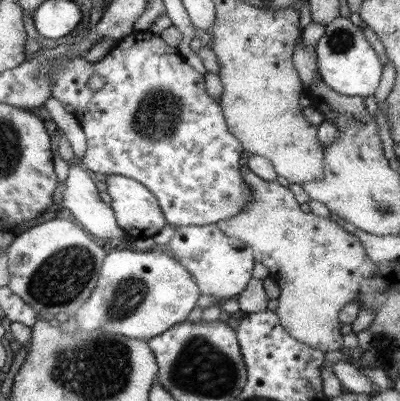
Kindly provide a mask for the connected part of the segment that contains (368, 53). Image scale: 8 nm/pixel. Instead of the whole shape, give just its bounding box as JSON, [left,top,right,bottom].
[314,18,382,97]

